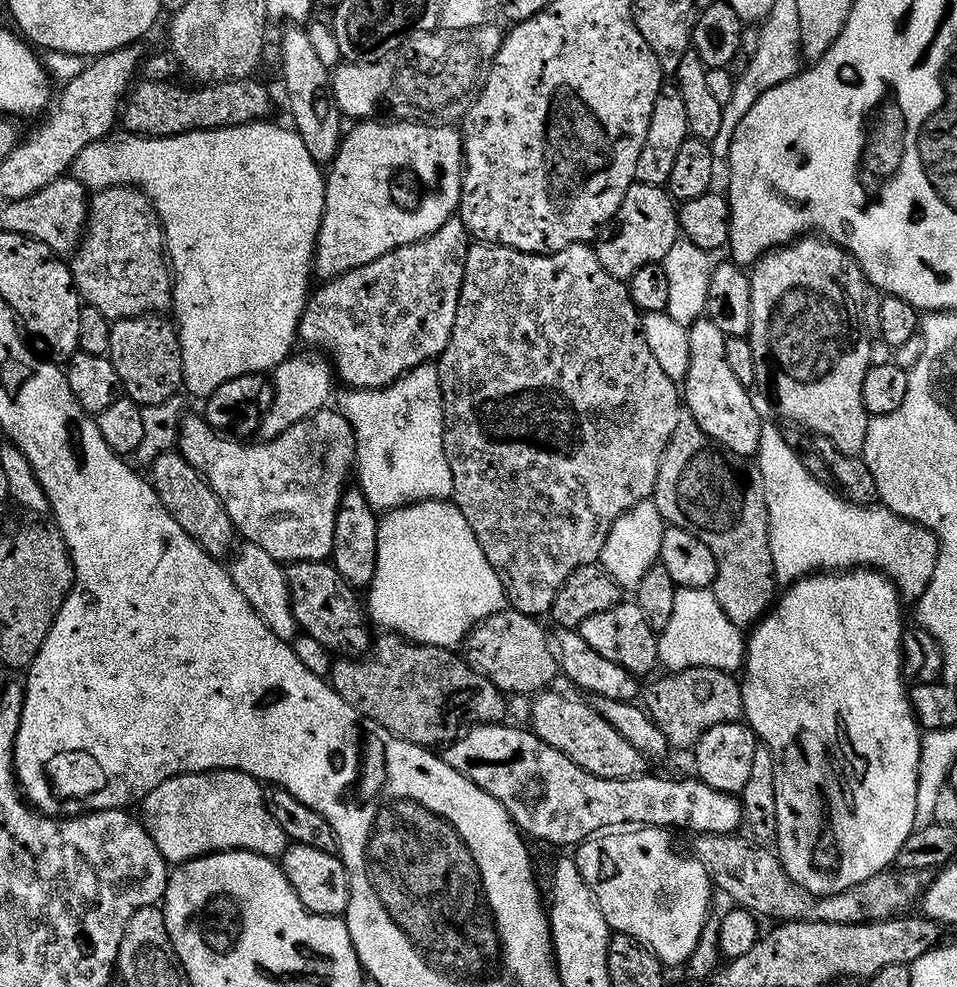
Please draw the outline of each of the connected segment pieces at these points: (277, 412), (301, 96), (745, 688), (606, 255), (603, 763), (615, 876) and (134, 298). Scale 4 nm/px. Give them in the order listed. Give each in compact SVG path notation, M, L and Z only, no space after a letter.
M319 351L306 352L305 356L296 354L284 360L274 370L276 397L269 408L267 405L260 422L259 435L264 440L274 439L307 416L313 416L315 412L325 411L329 407L328 399L332 396L332 380L334 381L333 365Z
M292 26L289 29L280 44L280 52L284 55L284 88L288 91L288 104L292 107L293 118L296 119L294 128L300 133L302 142L306 142L306 150L310 150L314 162L328 166L336 159L342 139L342 113L332 98L330 68L324 65L315 42L303 32L303 27Z
M853 568L811 574L791 585L763 620L751 629L746 640L746 659L742 669L743 719L769 748L776 760L776 840L780 844L779 863L790 878L818 896L838 895L858 886L879 872L891 869L900 859L906 838L915 832L918 814L918 774L924 736L912 709L909 685L904 678L904 608L900 589L879 569Z
M654 184L632 185L613 223L601 231L594 247L602 266L616 280L631 281L642 266L660 264L681 239L677 205L663 187Z
M556 690L539 693L532 708L530 728L539 740L566 754L582 770L598 778L630 779L649 771L649 761L644 753L630 746L630 742L626 742L626 738L622 738L622 734L618 734L618 730L614 730L614 726L610 726L610 722L606 722L589 701L587 704L584 700L552 691Z
M640 826L635 830L612 830L593 836L579 845L575 853L576 865L582 878L602 910L609 929L622 936L632 936L647 944L655 952L661 964L669 969L687 965L694 954L712 911L714 881L708 875L708 867L699 858L683 856L676 852L669 833L661 827Z
M109 186L97 191L91 197L88 209L88 226L78 245L75 253L76 261L71 261L72 276L76 280L76 291L80 293L83 303L90 308L97 308L103 316L107 316L109 321L130 320L134 316L146 316L149 314L164 314L173 307L172 289L174 287L174 277L170 267L170 261L166 255L166 245L164 242L164 225L160 222L160 215L152 205L151 200L144 195L143 191L136 186Z

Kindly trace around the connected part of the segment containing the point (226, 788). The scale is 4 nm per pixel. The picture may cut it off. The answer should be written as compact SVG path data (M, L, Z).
M189 772L158 786L142 801L144 829L169 865L179 866L218 852L253 852L279 861L290 847L286 830L270 814L261 781L245 772Z

